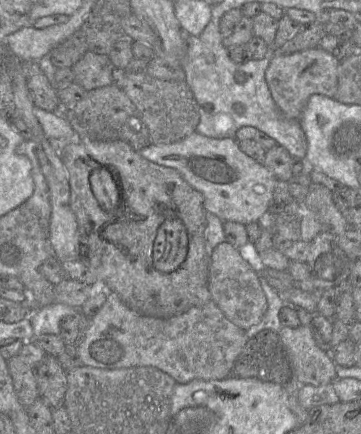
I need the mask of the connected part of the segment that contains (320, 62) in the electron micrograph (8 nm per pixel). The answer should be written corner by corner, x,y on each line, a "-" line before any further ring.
320,47
289,55
274,55
265,73
266,83
277,107
290,119
300,118
310,96
321,94
334,97
338,87
340,60

